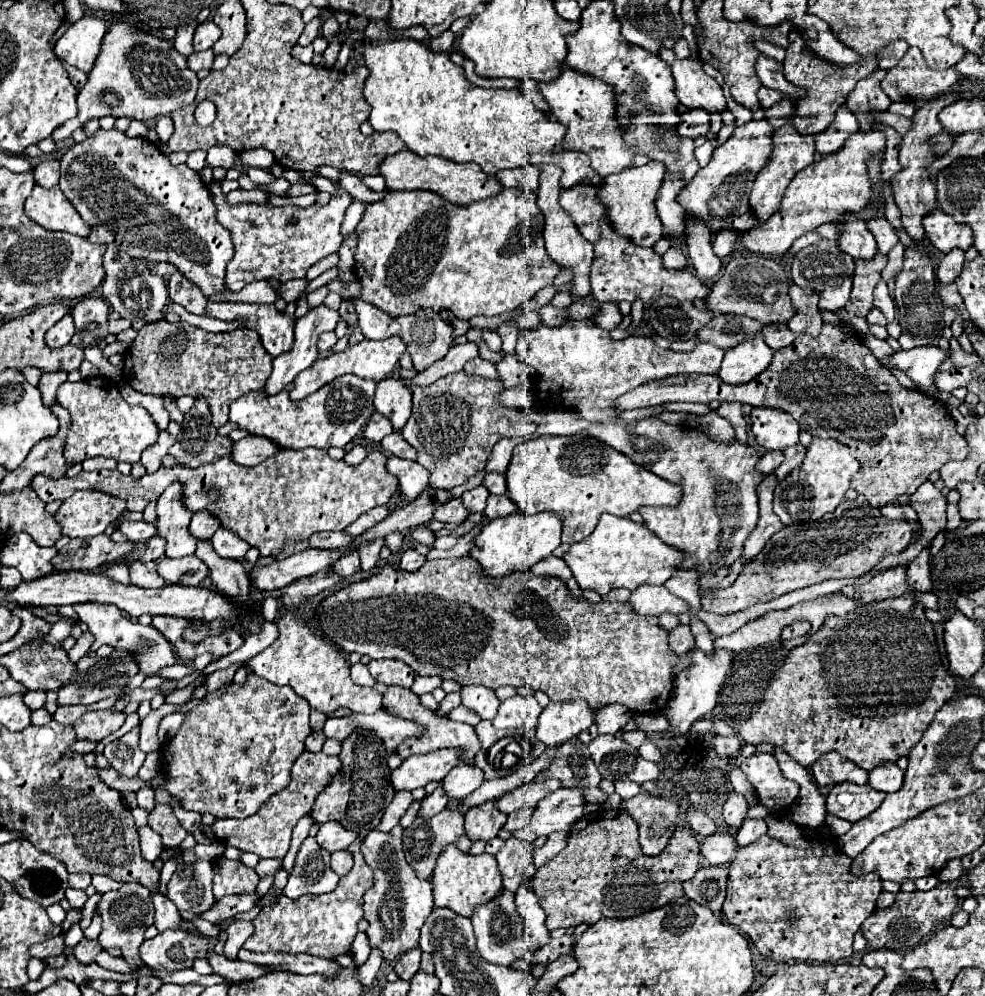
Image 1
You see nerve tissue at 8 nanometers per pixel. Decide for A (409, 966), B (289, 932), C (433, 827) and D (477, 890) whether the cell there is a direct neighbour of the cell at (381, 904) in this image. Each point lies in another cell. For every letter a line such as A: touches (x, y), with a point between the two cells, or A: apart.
A: touches (405, 952)
B: touches (372, 874)
C: touches (408, 863)
D: touches (432, 894)

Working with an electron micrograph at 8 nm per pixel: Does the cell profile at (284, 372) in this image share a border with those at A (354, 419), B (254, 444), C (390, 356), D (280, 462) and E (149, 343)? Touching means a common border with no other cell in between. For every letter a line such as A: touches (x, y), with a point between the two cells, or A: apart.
A: touches (278, 391)
B: apart
C: touches (304, 369)
D: apart
E: touches (270, 373)

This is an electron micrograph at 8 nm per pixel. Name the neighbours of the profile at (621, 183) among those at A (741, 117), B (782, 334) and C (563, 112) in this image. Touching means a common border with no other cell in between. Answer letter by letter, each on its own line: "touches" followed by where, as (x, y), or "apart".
A: apart
B: apart
C: touches (617, 172)

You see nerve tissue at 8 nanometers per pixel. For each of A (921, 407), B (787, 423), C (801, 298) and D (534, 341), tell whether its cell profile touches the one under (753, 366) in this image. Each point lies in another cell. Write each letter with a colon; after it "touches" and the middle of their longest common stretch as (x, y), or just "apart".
A: touches (748, 381)
B: apart
C: apart
D: touches (721, 362)

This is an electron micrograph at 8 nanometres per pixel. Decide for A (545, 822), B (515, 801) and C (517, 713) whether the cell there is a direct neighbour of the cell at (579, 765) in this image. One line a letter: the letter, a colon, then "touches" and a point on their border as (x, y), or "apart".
A: touches (577, 788)
B: touches (550, 778)
C: apart

